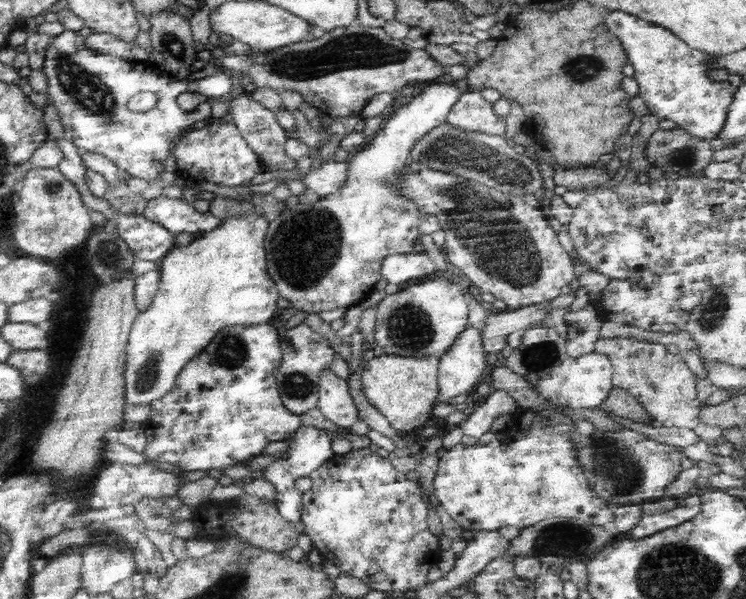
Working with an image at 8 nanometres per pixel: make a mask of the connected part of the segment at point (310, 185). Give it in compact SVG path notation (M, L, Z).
M325 162L320 168L310 168L300 176L300 181L307 189L319 196L328 196L340 189L344 184L348 162Z

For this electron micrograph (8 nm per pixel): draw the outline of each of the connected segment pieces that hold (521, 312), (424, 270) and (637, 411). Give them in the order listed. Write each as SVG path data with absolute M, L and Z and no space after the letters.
M543 303L519 309L493 311L488 309L482 342L487 354L500 356L508 345L508 334L528 328L530 324L542 322L550 316Z
M424 252L388 253L381 262L381 278L384 281L401 285L414 278L422 278L437 270L436 265Z
M612 388L608 400L600 404L601 409L620 416L620 418L630 418L638 422L655 422L654 417L646 411L646 407L635 396L622 388Z

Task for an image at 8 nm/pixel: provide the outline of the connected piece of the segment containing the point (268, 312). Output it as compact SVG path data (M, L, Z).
M240 212L222 219L218 228L197 234L187 245L174 245L158 263L160 285L146 312L140 312L128 336L126 356L126 403L148 404L164 396L181 368L203 350L222 328L233 324L260 324L274 316L281 295L268 273L265 238L269 223L261 212Z

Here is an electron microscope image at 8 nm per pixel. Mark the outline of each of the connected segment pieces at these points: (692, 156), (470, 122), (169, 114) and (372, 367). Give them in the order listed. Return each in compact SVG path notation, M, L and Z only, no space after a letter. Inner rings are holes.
M681 127L672 130L657 129L650 138L644 155L651 163L652 167L662 170L678 170L680 176L690 176L706 169L714 160L714 152L708 147L708 142L700 138L694 138Z
M469 88L459 94L446 121L466 130L506 134L506 119L494 112L494 103L484 99L477 89Z
M66 29L55 37L52 44L48 44L42 72L48 81L46 94L49 103L56 108L64 132L72 138L80 154L104 154L121 173L153 184L160 180L167 168L172 142L194 122L211 117L210 102L234 90L232 78L218 70L198 80L176 80L165 69L159 70L149 63L127 61L90 50L84 46L84 39L78 31ZM140 92L152 92L158 96L153 109L134 112L128 108L128 100ZM184 92L202 94L205 101L192 111L184 111L176 103Z
M381 355L364 362L362 391L398 432L418 432L423 428L436 400L440 398L438 368L440 357Z

